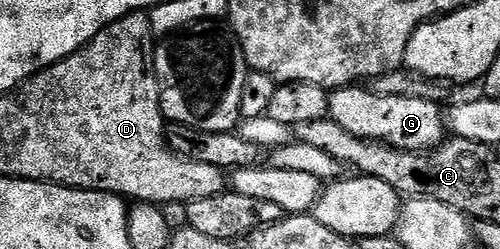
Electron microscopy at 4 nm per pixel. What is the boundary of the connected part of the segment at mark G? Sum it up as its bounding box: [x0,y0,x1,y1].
[329,86,447,152]

